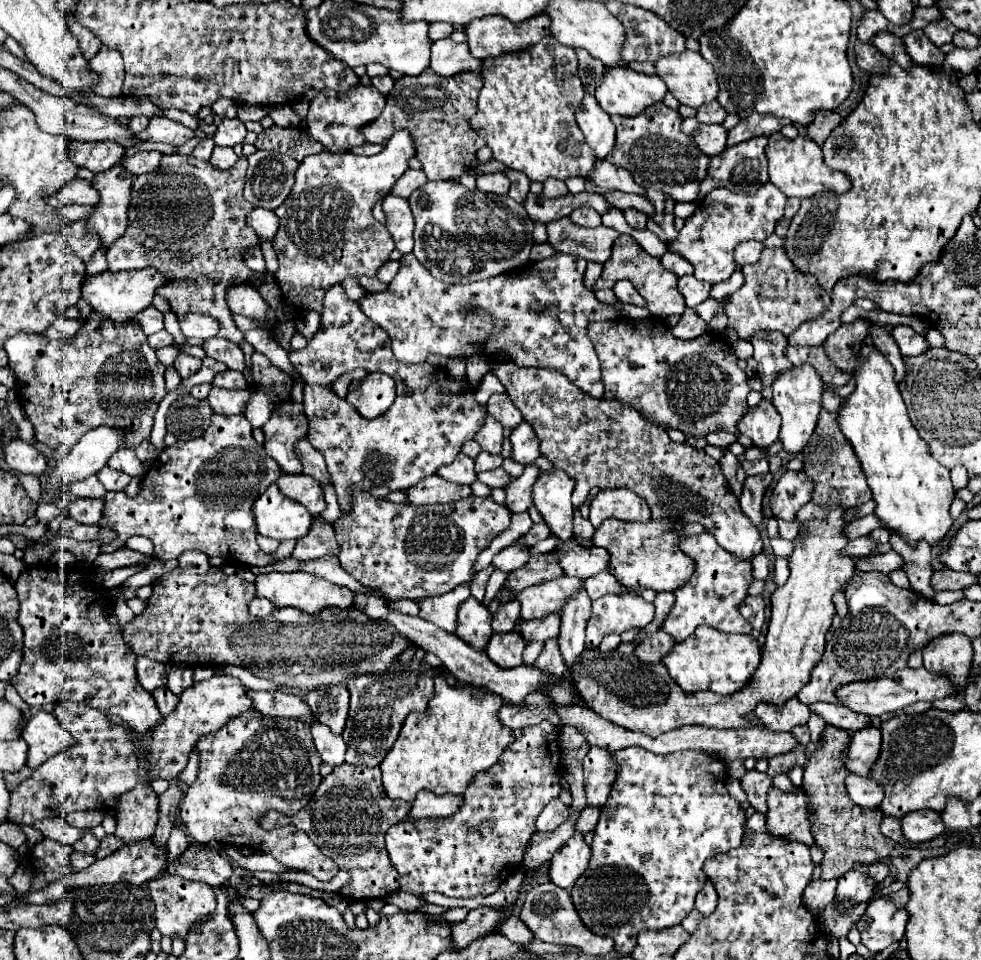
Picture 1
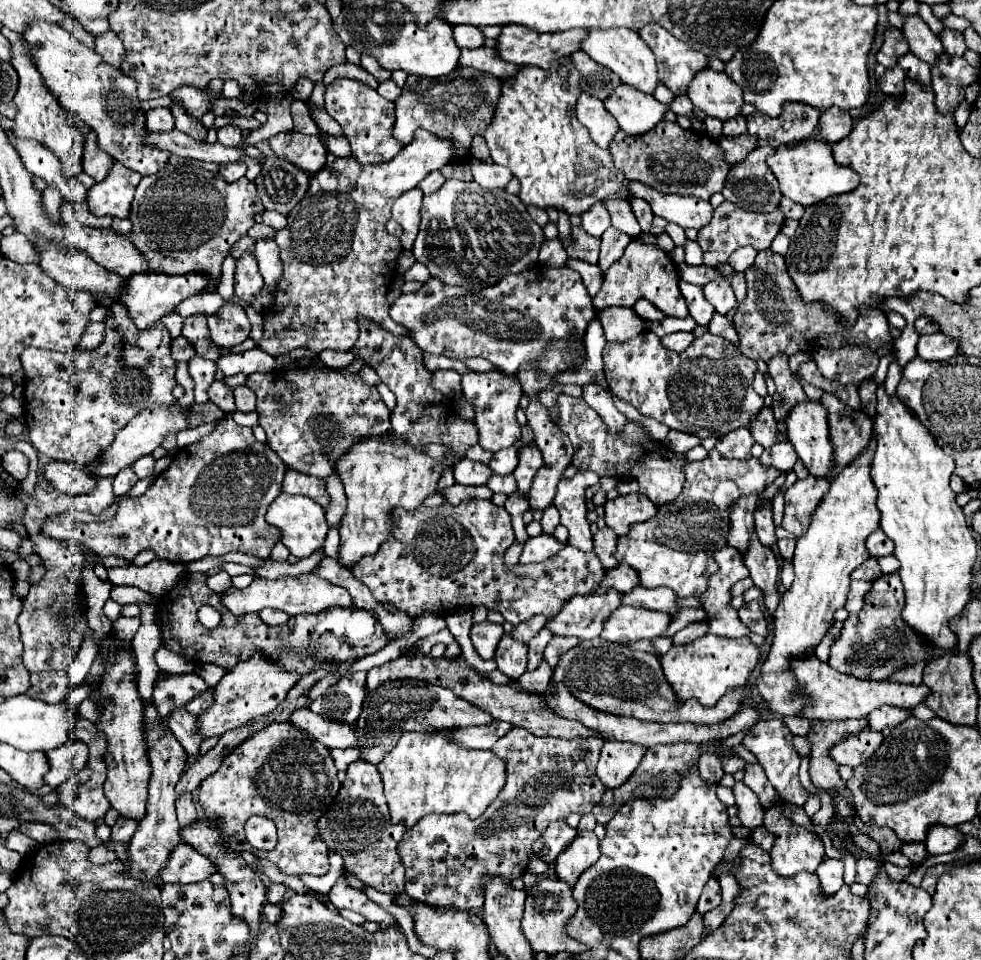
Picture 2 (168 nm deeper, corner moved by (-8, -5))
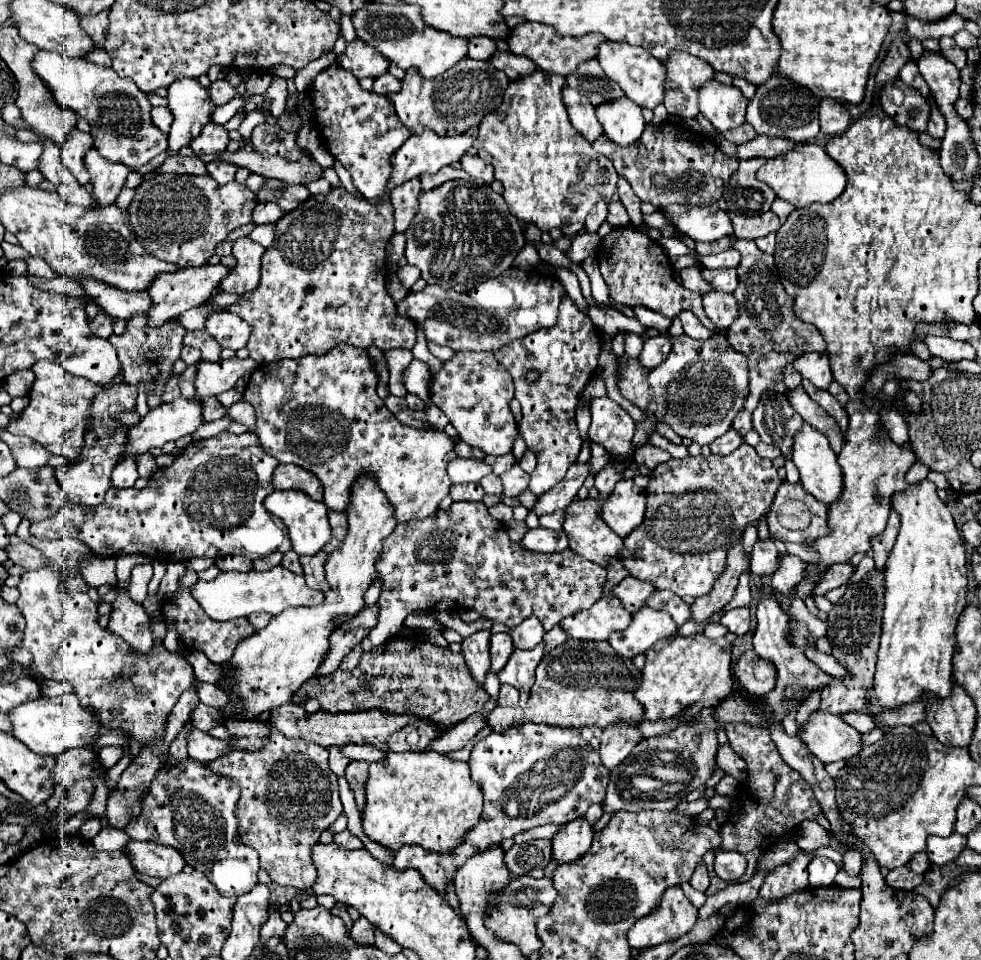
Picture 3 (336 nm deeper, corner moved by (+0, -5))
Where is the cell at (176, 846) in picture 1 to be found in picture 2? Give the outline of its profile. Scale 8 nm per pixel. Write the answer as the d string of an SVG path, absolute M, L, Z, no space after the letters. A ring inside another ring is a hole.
M182 793L176 797L176 811L180 827L186 827L196 819L196 803L192 801L192 793Z

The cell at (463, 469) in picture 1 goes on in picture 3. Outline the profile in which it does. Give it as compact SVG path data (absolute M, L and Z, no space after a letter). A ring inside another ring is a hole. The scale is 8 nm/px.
M456 457L448 463L448 477L452 483L478 483L488 473L492 473L492 469L484 461Z

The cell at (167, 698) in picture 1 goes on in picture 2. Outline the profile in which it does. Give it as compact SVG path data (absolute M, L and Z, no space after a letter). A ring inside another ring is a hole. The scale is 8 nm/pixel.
M174 709L168 727L172 729L174 737L180 741L182 749L190 757L198 757L200 745L204 739L196 737L196 717L192 717L186 709Z

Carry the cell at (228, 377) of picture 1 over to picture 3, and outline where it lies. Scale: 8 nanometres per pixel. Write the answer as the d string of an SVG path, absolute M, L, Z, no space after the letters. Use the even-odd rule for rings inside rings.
M240 399L240 401L236 401L236 403L230 407L228 415L230 415L234 421L244 423L244 425L252 431L252 425L254 425L254 409L252 409L252 405L248 405L246 401Z

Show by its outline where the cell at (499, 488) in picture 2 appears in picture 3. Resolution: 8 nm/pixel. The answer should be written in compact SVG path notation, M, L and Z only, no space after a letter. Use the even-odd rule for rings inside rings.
M494 473L486 475L486 477L480 481L480 485L482 485L482 489L484 489L486 493L502 495L502 481L500 481L500 477L498 477L498 475L494 475Z

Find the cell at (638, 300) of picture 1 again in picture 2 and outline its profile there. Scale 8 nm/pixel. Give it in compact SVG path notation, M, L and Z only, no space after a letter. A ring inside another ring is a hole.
M640 299L636 305L634 305L634 311L636 311L636 315L640 317L640 319L644 319L644 321L662 321L666 315L664 313L660 313L660 309L656 309L650 301L644 301L644 299Z

